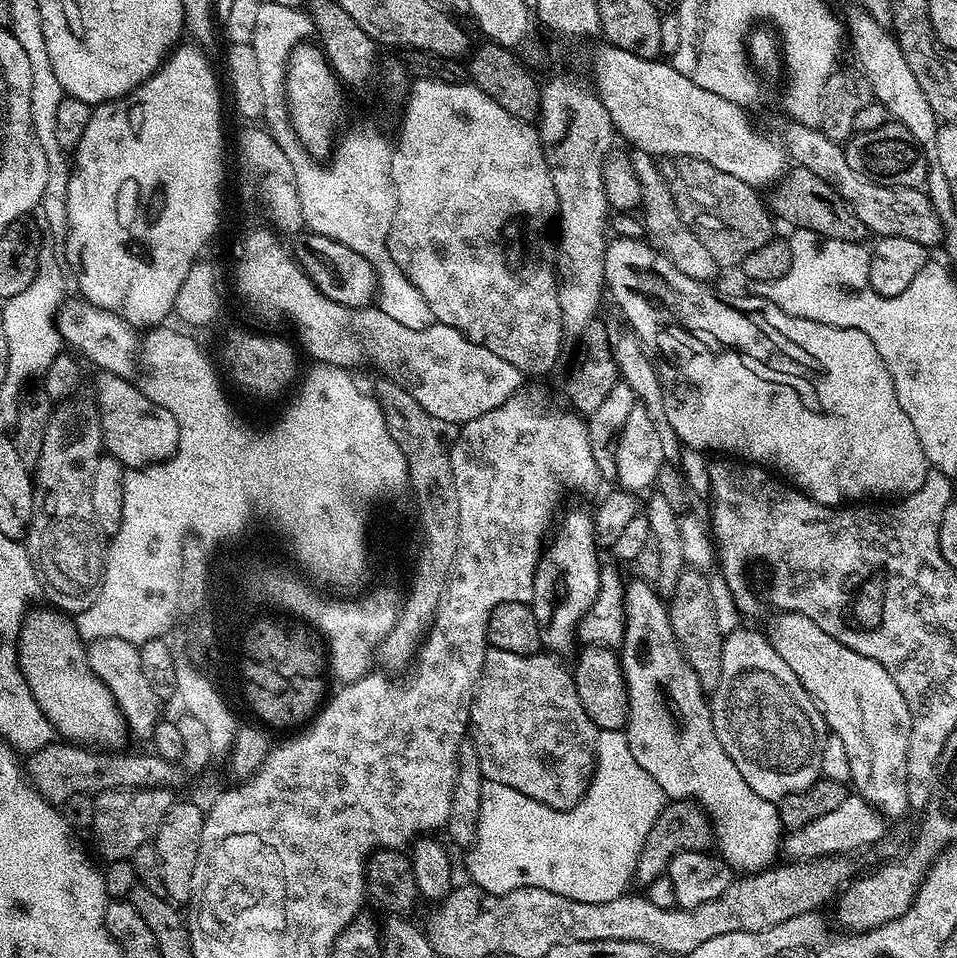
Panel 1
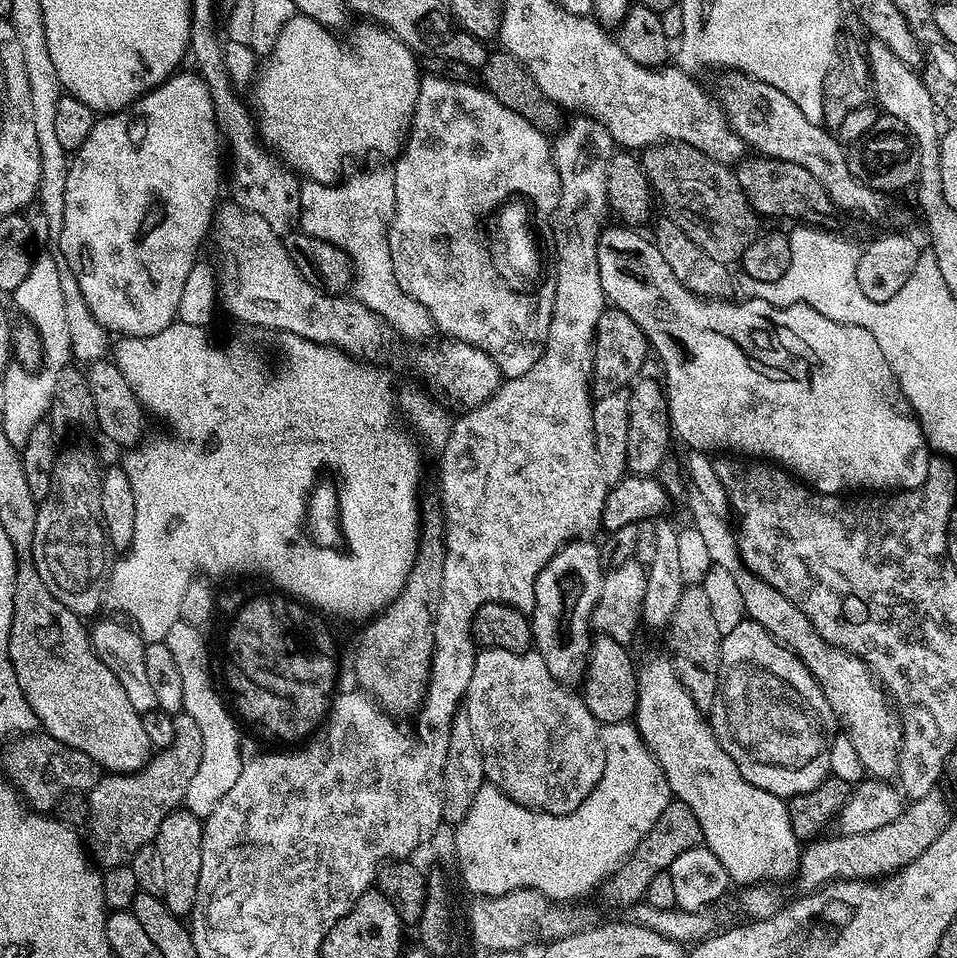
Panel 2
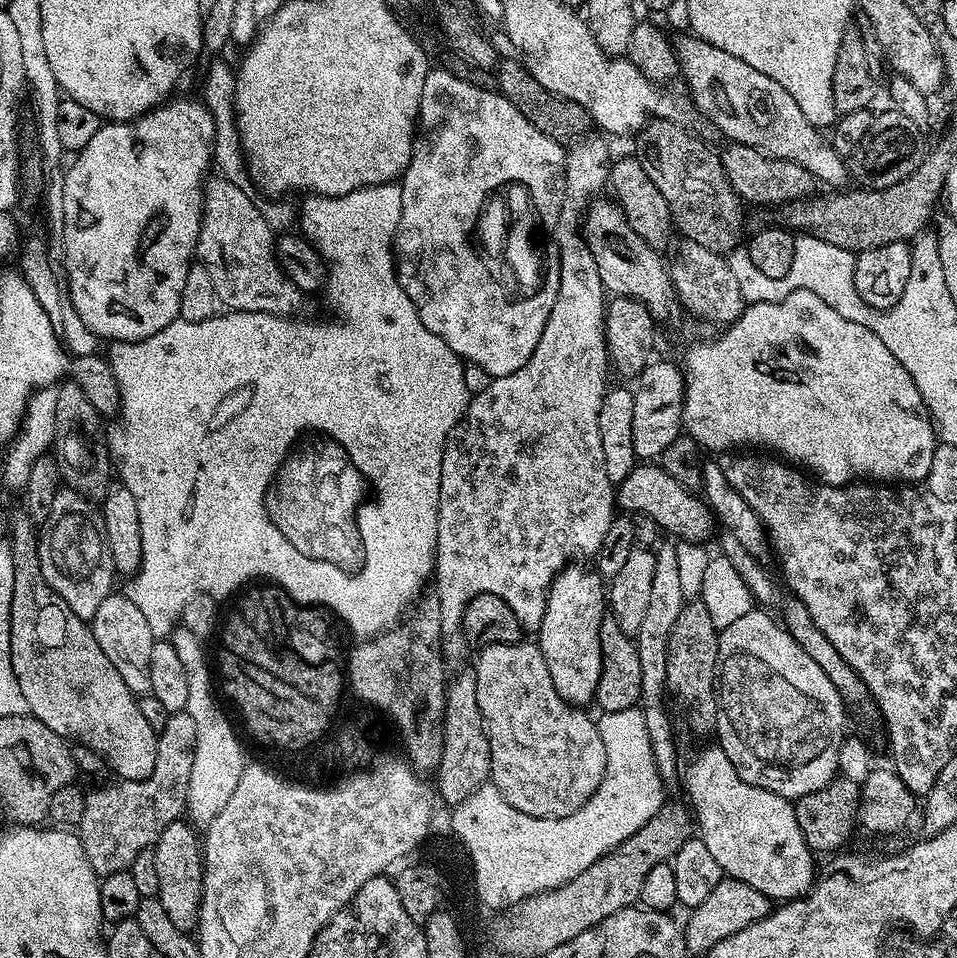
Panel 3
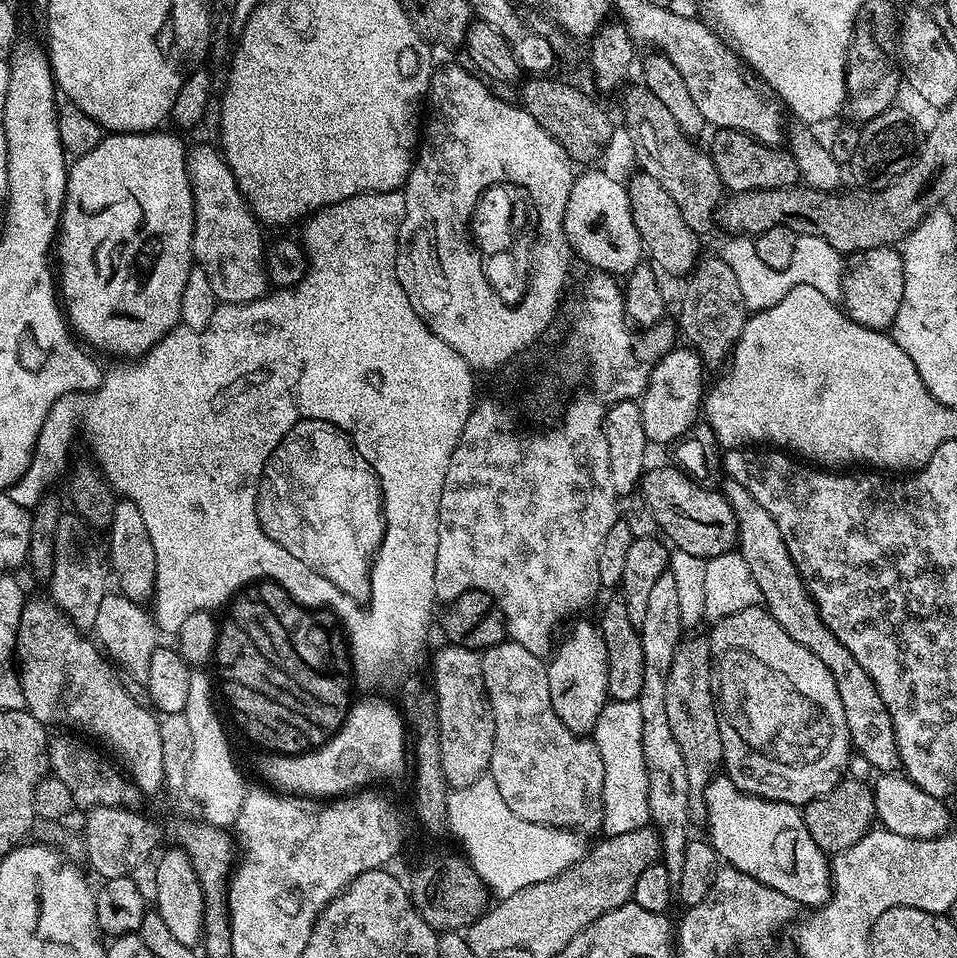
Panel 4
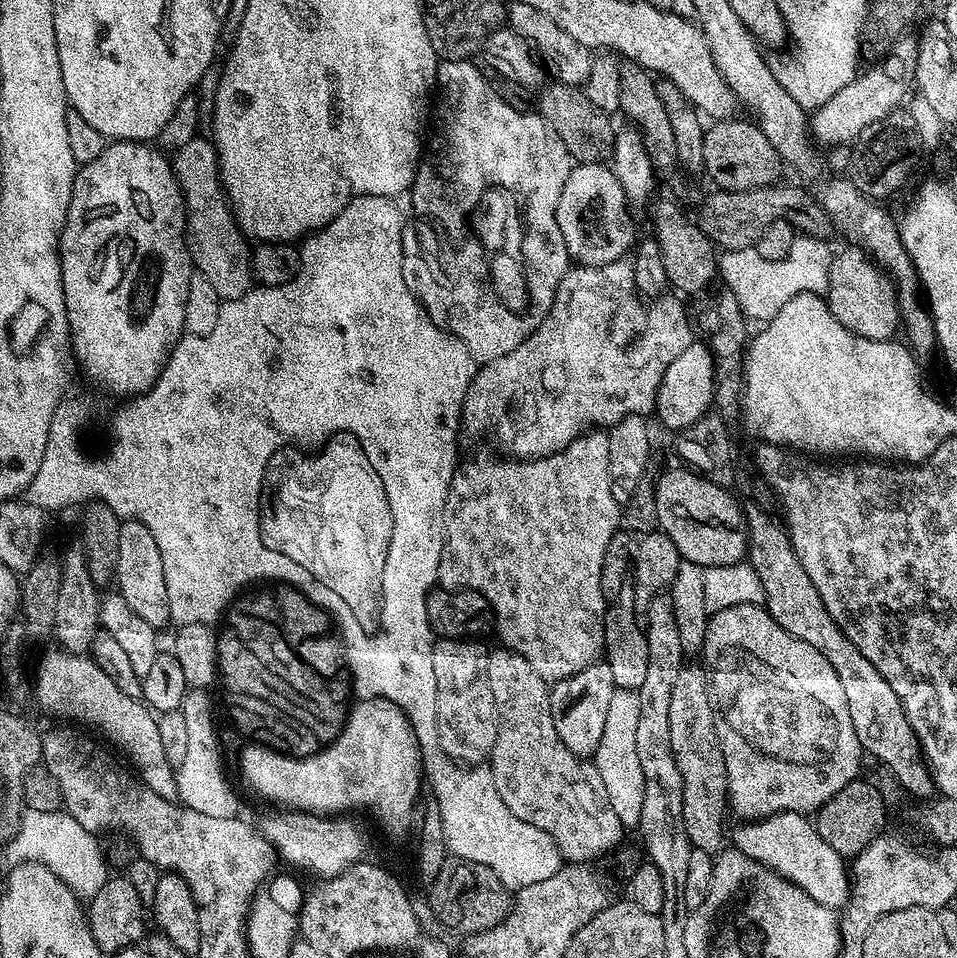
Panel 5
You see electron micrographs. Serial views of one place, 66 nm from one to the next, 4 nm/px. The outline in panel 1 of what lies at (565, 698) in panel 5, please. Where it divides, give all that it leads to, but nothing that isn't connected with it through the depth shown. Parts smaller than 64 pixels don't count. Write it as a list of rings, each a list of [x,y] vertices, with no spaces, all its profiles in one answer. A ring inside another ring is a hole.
[[[576,508],[562,516],[555,529],[556,537],[554,532],[540,553],[534,574],[534,598],[530,605],[534,618],[538,618],[540,643],[552,654],[561,654],[560,652],[568,652],[572,647],[577,647],[576,626],[586,610],[590,610],[598,594],[602,567],[602,560],[596,557],[598,545],[592,533],[592,512]]]

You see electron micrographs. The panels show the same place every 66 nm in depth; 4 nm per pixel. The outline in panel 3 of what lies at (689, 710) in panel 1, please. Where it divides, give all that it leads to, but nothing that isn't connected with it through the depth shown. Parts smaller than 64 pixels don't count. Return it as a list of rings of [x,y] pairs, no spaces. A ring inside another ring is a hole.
[[[719,746],[702,749],[686,764],[682,772],[683,784],[688,791],[687,803],[698,829],[698,839],[706,842],[706,847],[724,871],[725,877],[746,882],[746,886],[754,886],[754,890],[758,890],[772,902],[799,900],[812,891],[818,868],[816,872],[815,866],[812,865],[814,853],[808,847],[806,838],[802,838],[802,830],[798,830],[796,806],[793,801],[765,788],[742,782],[738,770],[734,770],[734,762],[726,758]]]

